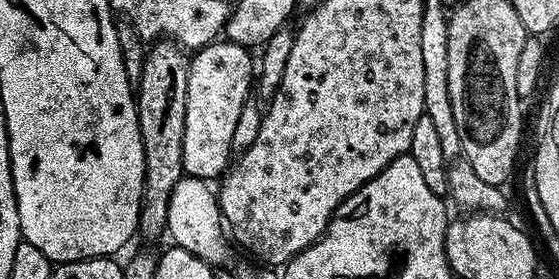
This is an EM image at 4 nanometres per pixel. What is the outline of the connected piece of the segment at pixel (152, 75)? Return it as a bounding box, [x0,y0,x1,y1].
[135,39,191,237]

